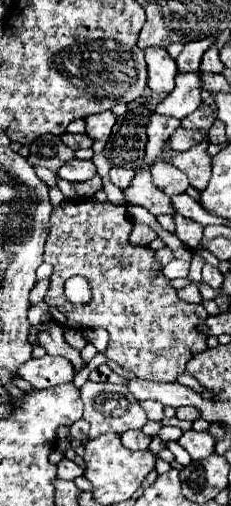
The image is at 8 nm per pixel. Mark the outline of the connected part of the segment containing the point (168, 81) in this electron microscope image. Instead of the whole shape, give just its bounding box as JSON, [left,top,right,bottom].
[145,46,177,96]

